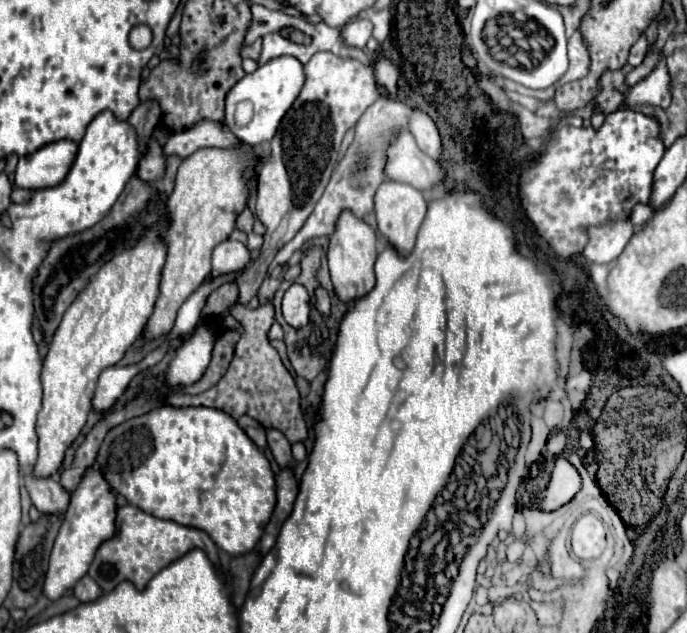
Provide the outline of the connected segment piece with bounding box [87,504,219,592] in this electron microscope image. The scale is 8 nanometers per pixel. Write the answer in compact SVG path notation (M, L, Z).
M119 506L117 508L117 518L115 518L115 536L111 540L105 540L97 552L95 558L89 566L89 576L99 584L99 588L103 592L111 592L119 582L129 580L133 582L139 590L143 590L147 586L147 582L165 566L169 566L173 560L181 558L185 552L193 550L193 548L201 548L207 552L207 556L217 562L217 546L213 544L213 540L197 528L187 528L181 526L177 522L171 520L159 520L143 510L139 510L137 506Z

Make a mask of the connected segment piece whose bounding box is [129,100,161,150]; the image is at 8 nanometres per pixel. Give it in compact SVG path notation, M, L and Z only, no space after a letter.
M147 100L147 102L139 102L137 108L131 112L129 116L129 124L135 126L139 140L141 140L141 150L147 144L147 138L153 134L153 128L161 122L161 108L157 104L157 100Z

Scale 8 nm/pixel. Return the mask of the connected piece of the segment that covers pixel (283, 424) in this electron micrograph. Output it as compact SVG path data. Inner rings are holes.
M267 300L265 304L261 304L255 310L249 306L243 306L243 304L233 304L231 314L243 324L243 334L235 348L235 356L233 356L233 362L231 362L227 374L219 380L219 384L215 384L207 392L201 392L195 396L173 394L167 400L167 404L171 404L171 406L211 406L211 408L219 408L219 410L227 412L235 420L239 416L247 414L247 416L255 418L257 422L261 422L265 428L281 430L291 444L303 442L307 438L307 424L303 420L303 412L299 406L299 392L297 392L295 380L289 374L289 370L283 366L277 350L269 344L269 338L267 338L267 332L273 324L273 314L275 314L271 300Z

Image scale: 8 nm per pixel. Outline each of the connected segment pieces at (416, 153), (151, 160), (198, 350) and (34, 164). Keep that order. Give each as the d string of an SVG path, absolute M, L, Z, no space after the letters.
M401 130L389 144L385 174L389 180L411 184L417 190L429 190L429 186L443 178L439 164L417 148L411 132L407 130Z
M151 140L151 146L151 154L147 154L147 158L143 158L137 168L139 178L145 182L155 182L163 176L163 152L155 140Z
M199 326L193 338L185 340L183 346L175 352L173 360L167 366L165 382L169 386L197 382L211 360L213 340L215 340L215 330L211 326Z
M57 140L49 142L33 154L21 156L15 168L15 186L41 190L57 186L65 180L77 154L77 142Z

